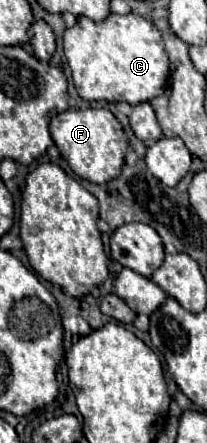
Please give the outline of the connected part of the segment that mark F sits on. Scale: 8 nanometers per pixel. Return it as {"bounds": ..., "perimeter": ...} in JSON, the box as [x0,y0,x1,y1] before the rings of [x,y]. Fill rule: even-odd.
{"bounds":[49,108,127,184],"perimeter":[[[87,108],[87,110],[65,110],[51,118],[49,122],[51,138],[55,140],[61,156],[69,162],[71,170],[93,184],[105,184],[119,176],[119,170],[125,160],[127,138],[119,120],[105,108]]]}

